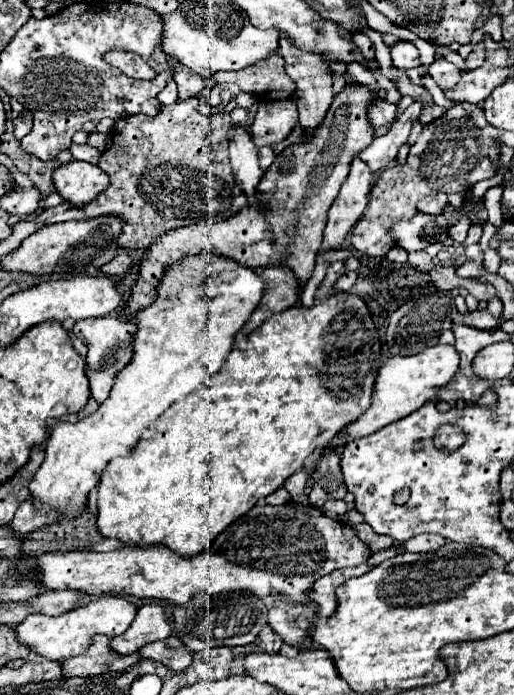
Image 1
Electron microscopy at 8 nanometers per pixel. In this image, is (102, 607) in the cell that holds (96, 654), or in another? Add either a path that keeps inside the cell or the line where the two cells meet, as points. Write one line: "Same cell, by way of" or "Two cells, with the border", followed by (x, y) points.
Two cells, with the border (60, 663), (70, 657), (86, 653), (87, 648), (90, 648), (91, 640), (96, 635), (107, 635), (111, 638)

